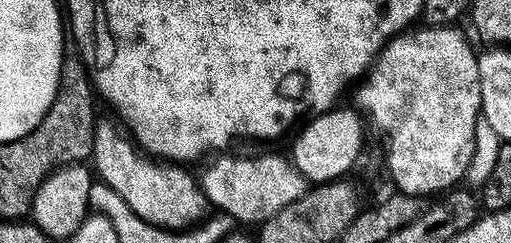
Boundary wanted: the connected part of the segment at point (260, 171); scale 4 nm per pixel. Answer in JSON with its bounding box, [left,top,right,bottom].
[198,152,308,226]

